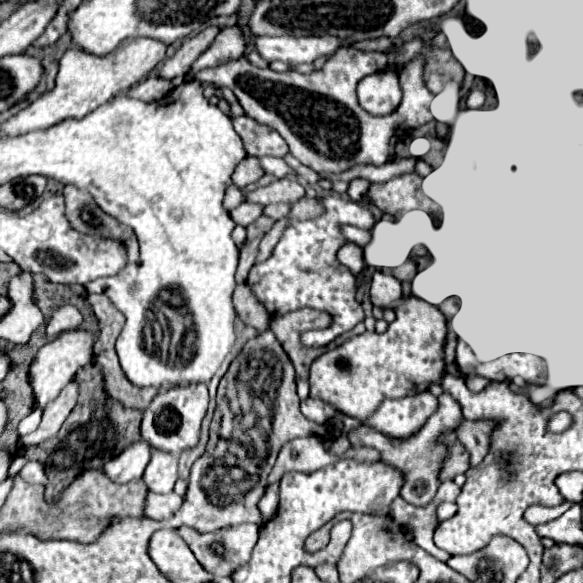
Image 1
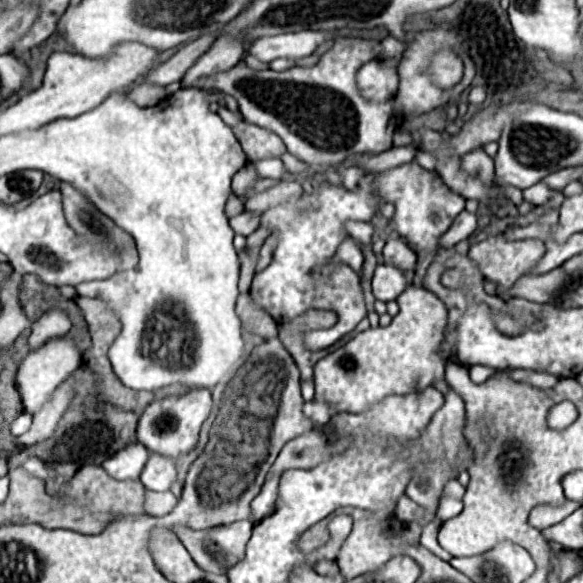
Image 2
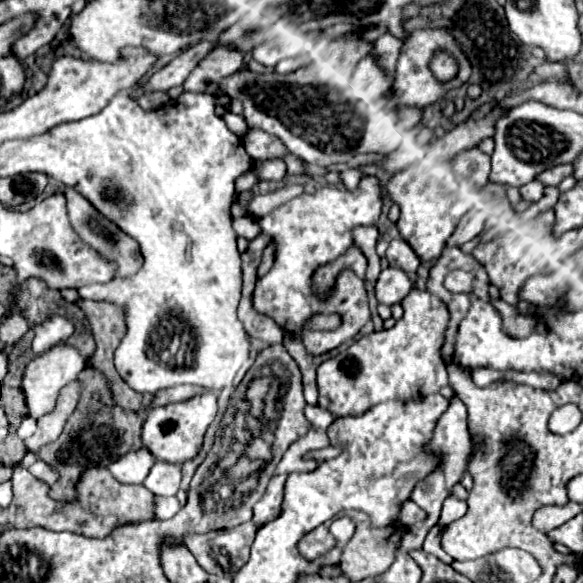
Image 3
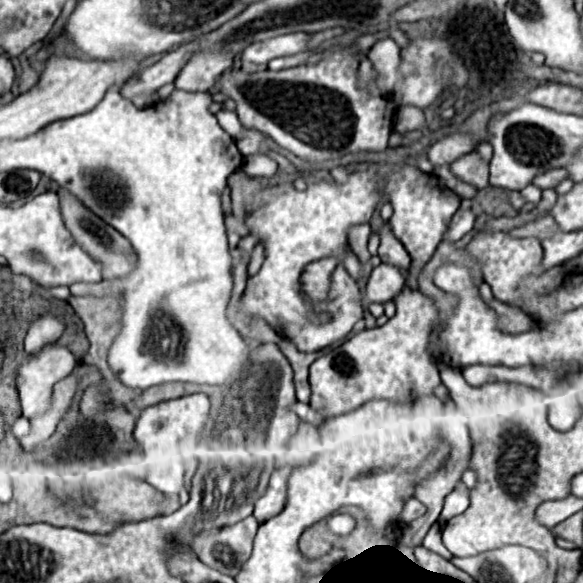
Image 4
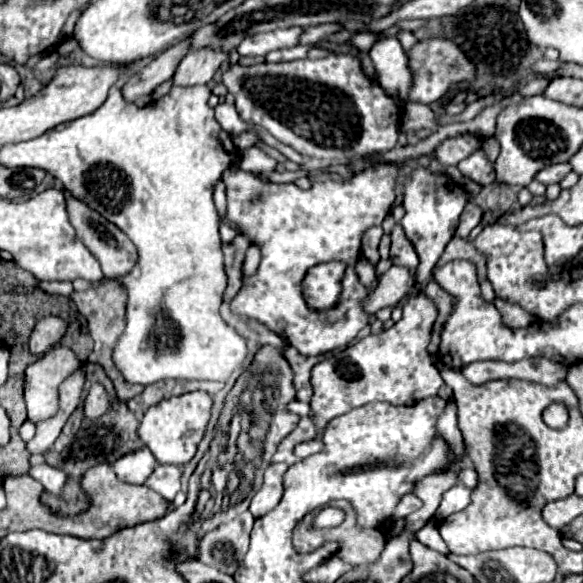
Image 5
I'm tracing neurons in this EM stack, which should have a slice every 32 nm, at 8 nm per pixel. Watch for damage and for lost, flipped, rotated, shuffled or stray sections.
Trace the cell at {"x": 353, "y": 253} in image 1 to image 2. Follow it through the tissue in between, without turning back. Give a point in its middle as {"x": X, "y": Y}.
{"x": 350, "y": 253}

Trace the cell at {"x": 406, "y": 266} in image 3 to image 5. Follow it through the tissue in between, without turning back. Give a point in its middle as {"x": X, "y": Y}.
{"x": 402, "y": 253}

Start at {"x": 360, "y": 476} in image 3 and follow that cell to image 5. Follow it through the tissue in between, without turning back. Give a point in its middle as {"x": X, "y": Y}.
{"x": 375, "y": 452}

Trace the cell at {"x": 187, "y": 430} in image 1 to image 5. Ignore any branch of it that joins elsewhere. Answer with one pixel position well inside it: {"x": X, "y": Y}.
{"x": 174, "y": 430}

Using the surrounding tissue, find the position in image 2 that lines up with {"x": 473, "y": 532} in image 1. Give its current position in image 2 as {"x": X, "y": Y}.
{"x": 478, "y": 534}

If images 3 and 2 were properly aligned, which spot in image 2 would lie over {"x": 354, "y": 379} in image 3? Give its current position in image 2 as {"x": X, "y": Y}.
{"x": 350, "y": 376}

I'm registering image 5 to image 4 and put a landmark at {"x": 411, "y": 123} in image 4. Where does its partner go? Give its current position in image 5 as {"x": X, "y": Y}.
{"x": 419, "y": 121}

